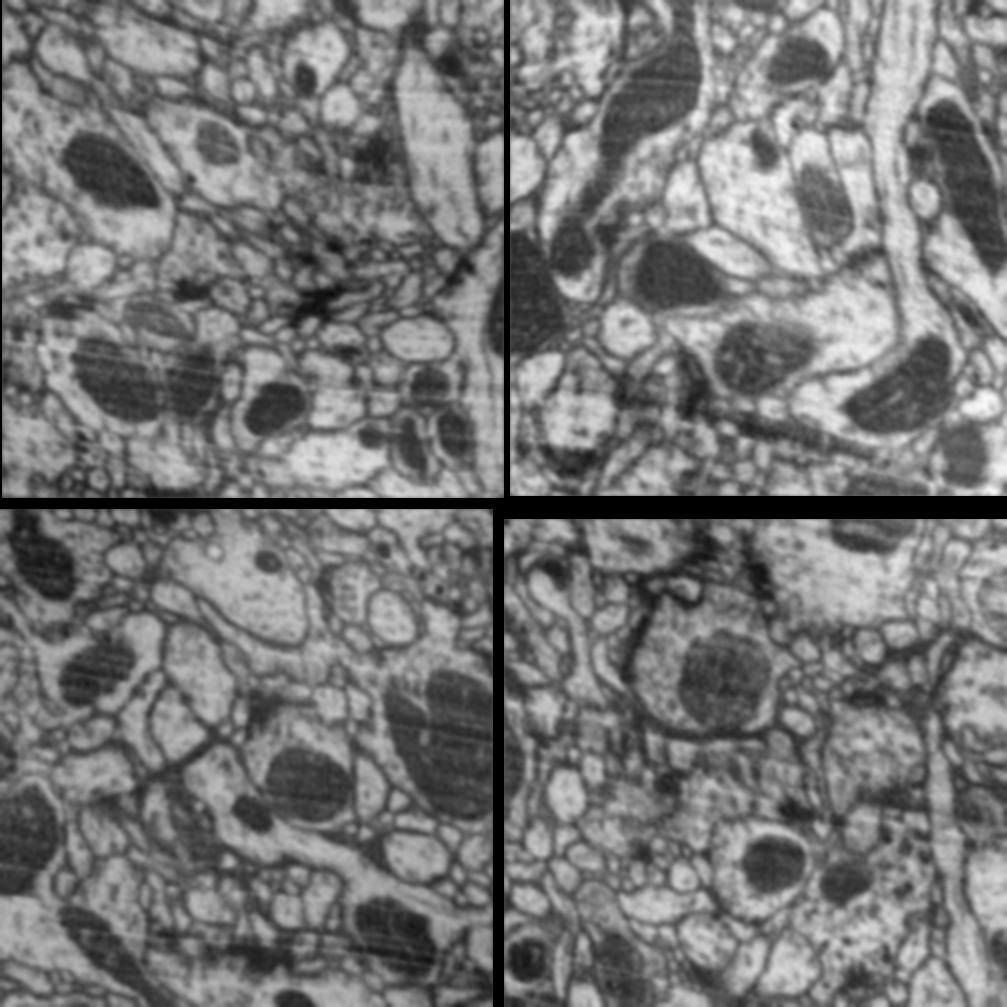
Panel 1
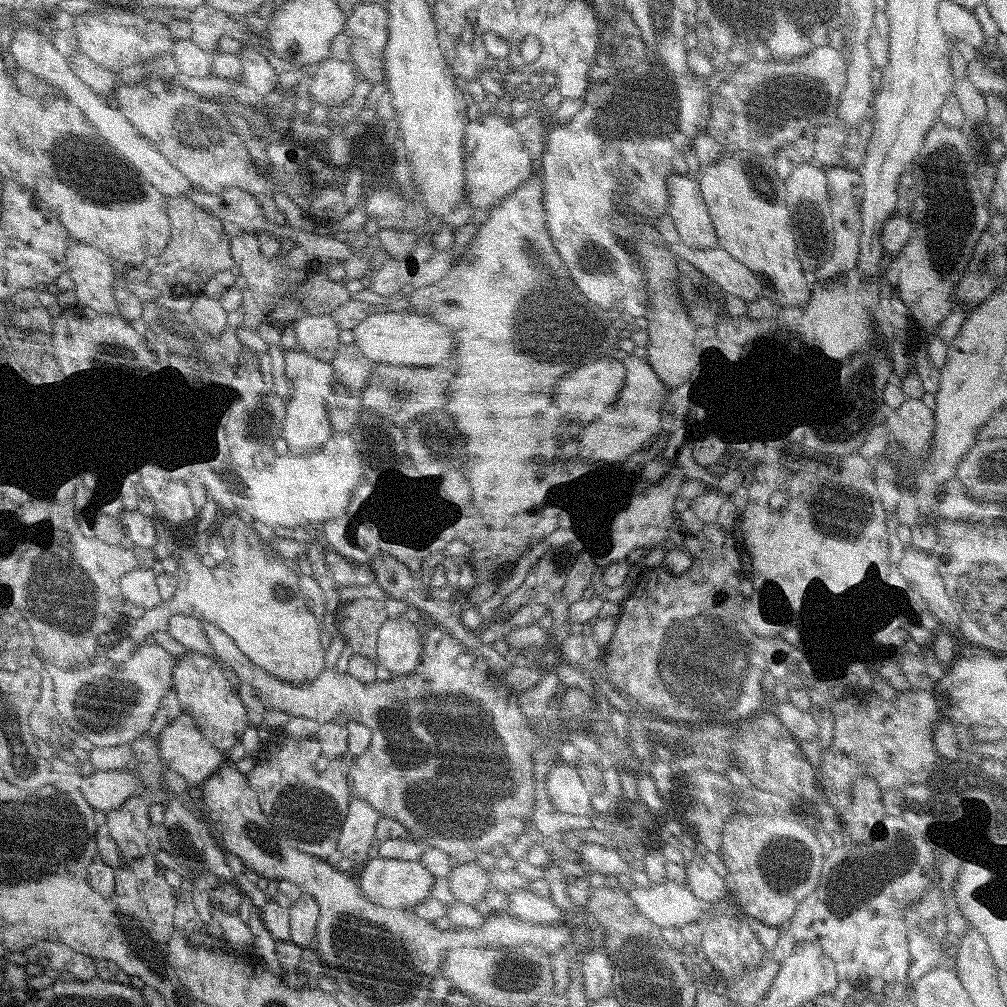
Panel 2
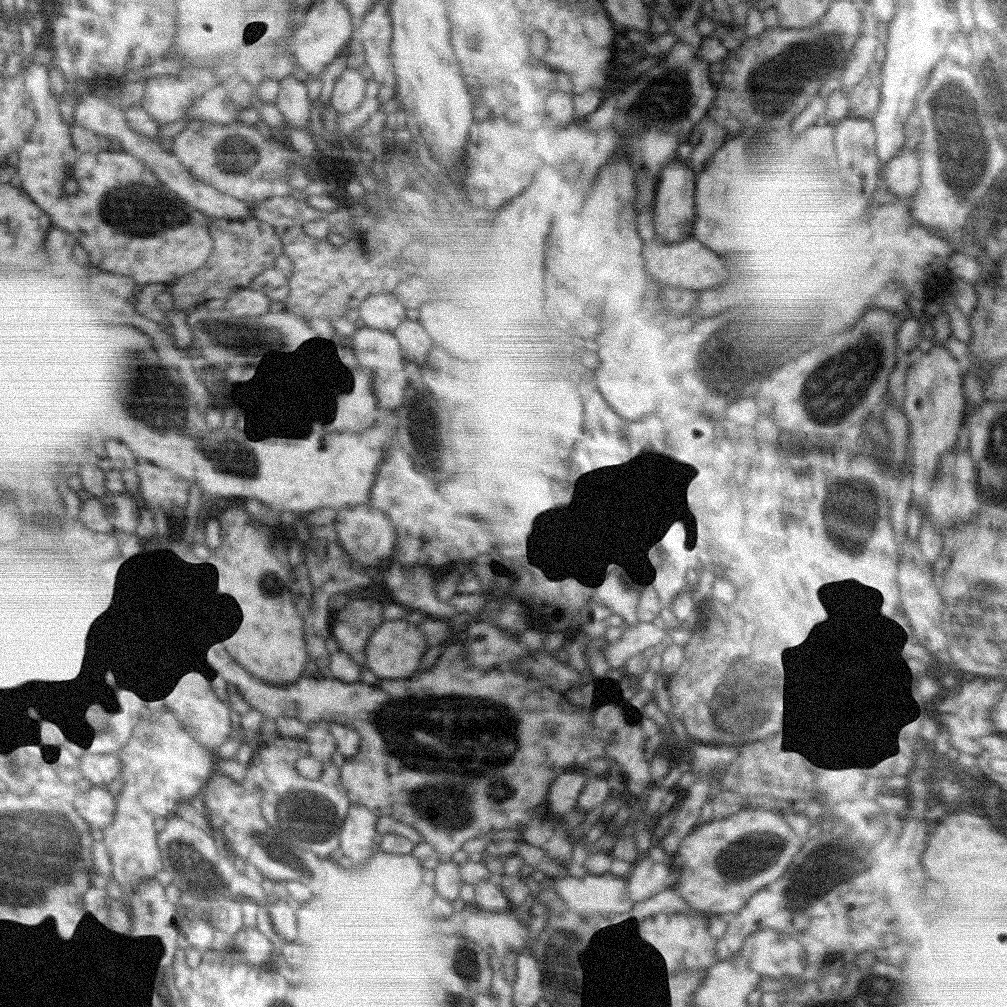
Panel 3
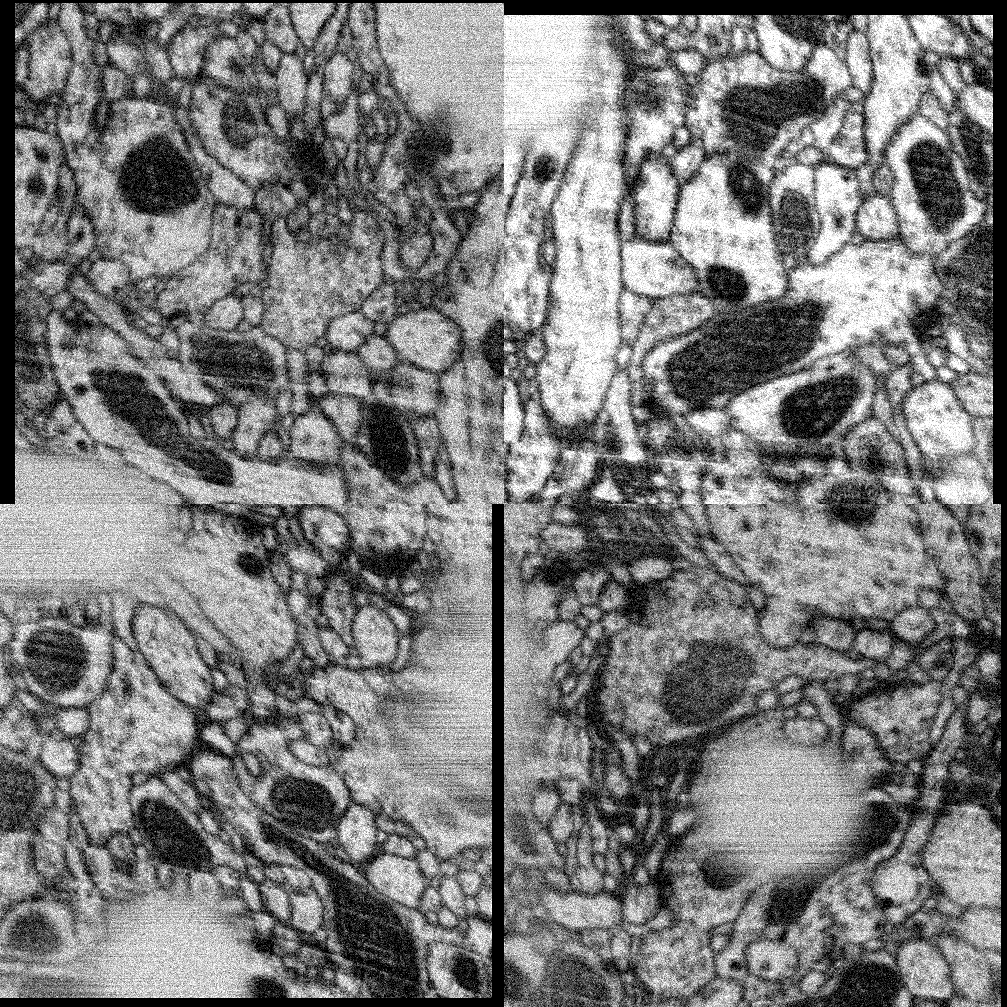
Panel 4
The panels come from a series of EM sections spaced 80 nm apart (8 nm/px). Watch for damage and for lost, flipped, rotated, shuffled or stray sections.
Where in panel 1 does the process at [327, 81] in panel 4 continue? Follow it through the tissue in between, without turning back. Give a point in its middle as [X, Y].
[341, 108]

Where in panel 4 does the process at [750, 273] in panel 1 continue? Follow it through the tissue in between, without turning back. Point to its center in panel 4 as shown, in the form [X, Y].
[656, 270]

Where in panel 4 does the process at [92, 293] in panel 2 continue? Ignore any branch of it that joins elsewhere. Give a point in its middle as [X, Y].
[111, 279]

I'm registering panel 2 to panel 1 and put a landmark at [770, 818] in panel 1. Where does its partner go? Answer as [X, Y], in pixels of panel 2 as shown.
[777, 816]

